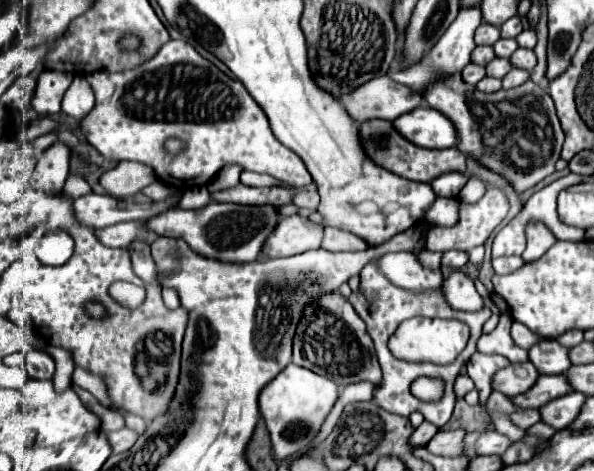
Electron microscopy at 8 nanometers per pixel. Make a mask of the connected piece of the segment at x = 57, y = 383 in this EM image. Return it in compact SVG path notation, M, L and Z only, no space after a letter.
M48 347L48 353L55 361L56 370L54 373L54 391L62 393L64 391L64 381L70 381L70 375L74 370L72 355L60 347Z

